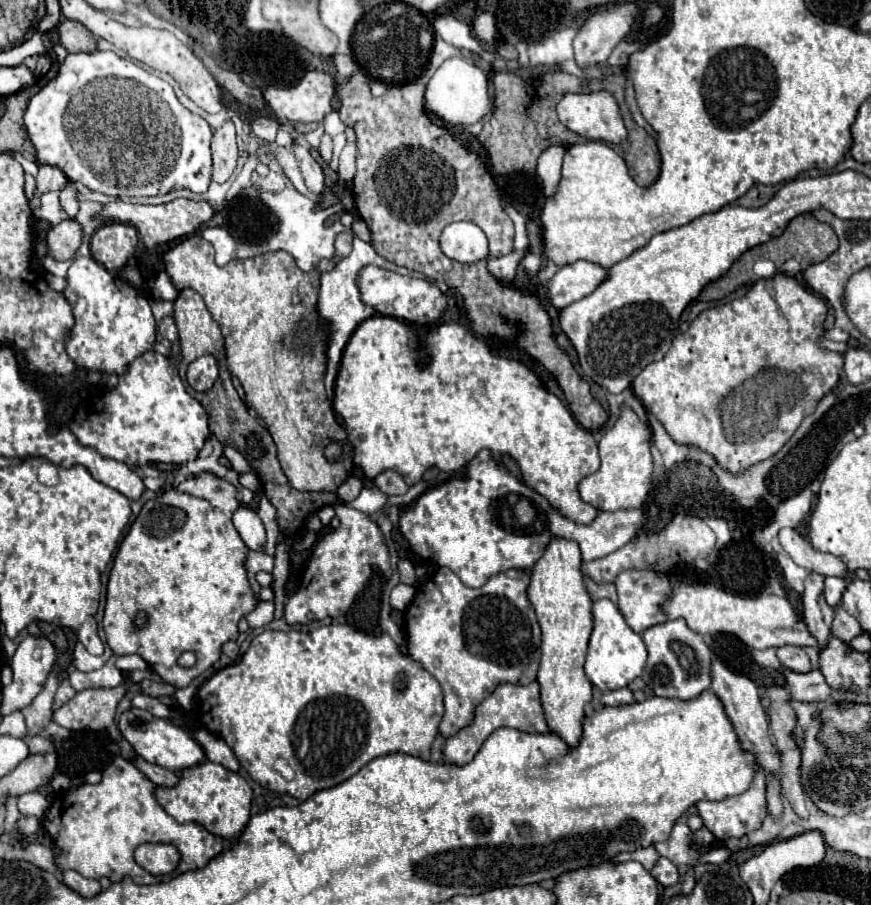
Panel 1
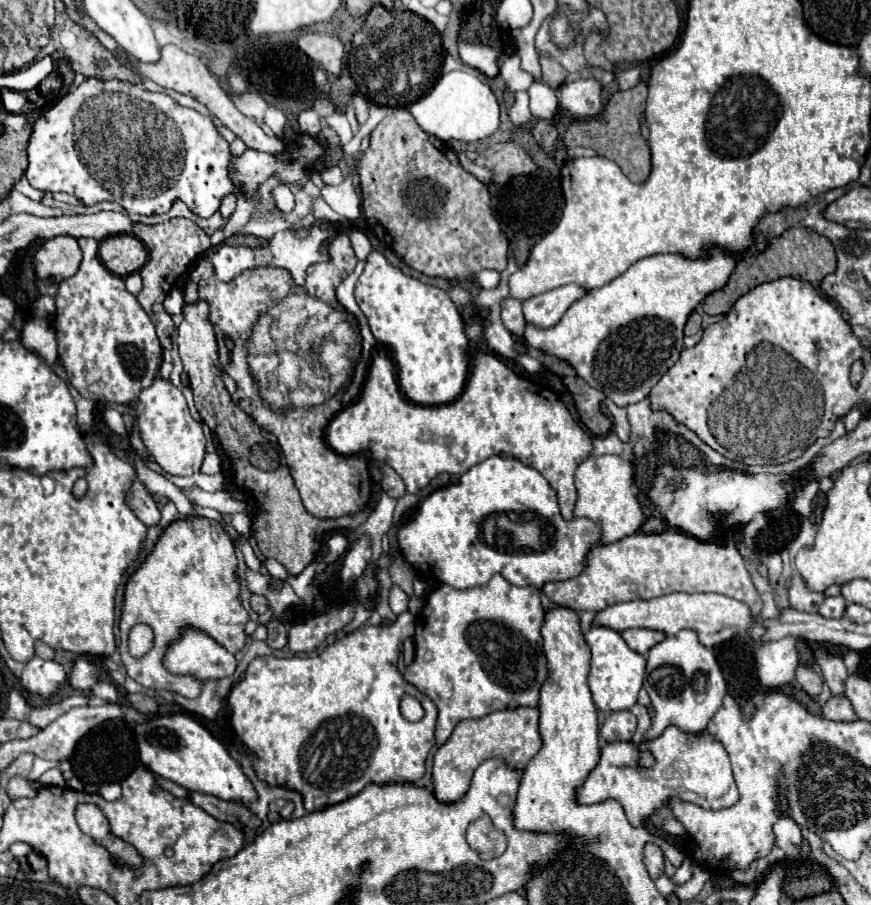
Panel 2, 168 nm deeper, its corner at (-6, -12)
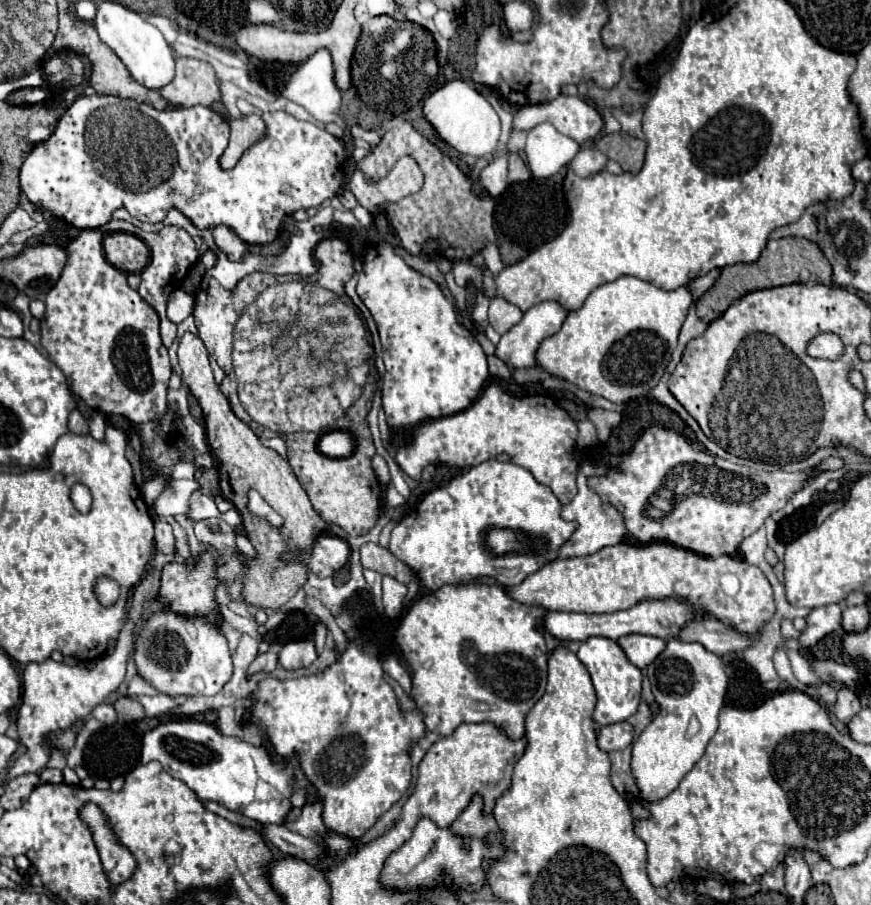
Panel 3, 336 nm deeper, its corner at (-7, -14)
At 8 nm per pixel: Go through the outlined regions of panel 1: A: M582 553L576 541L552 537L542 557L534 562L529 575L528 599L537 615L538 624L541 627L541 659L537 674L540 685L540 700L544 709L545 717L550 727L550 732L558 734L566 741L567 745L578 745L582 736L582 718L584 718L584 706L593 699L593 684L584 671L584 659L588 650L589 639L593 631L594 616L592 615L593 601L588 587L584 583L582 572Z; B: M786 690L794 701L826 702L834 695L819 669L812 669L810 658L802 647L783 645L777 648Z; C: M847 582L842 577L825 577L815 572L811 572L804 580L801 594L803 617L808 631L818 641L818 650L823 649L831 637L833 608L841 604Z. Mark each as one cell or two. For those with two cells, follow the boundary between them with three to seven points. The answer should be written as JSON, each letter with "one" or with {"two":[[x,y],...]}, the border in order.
{"A":"one","B":{"two":[[782,667],[791,668],[795,672],[805,672],[812,669]]},"C":{"two":[[825,577],[823,595],[825,601],[833,607]]}}

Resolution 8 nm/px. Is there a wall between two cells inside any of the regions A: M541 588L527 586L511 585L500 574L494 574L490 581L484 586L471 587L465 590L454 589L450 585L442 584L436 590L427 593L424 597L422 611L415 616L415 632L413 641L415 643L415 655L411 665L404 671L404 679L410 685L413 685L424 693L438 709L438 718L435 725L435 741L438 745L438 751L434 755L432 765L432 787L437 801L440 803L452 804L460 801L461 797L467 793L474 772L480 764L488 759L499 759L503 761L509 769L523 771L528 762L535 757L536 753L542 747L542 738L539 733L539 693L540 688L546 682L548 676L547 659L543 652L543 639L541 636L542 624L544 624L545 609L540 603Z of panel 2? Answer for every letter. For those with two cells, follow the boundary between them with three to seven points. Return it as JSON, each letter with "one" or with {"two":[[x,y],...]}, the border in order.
{"A":{"two":[[537,706],[505,708],[494,710],[478,718],[460,720],[445,741],[438,746]]}}

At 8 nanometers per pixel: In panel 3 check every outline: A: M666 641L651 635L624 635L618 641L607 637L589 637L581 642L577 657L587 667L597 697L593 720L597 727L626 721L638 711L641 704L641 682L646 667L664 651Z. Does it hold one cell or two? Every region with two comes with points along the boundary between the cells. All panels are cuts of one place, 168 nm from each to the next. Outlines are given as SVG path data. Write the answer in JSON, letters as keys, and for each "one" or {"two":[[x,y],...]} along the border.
{"A":{"two":[[617,641],[624,654],[644,671]]}}

